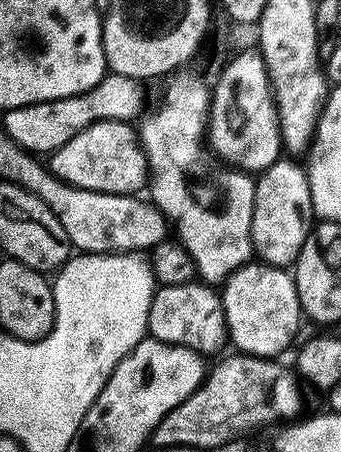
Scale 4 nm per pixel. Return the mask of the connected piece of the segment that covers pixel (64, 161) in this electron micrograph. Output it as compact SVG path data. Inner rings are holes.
M95 121L50 157L50 168L64 182L90 192L132 195L145 188L148 159L135 128L126 121Z

